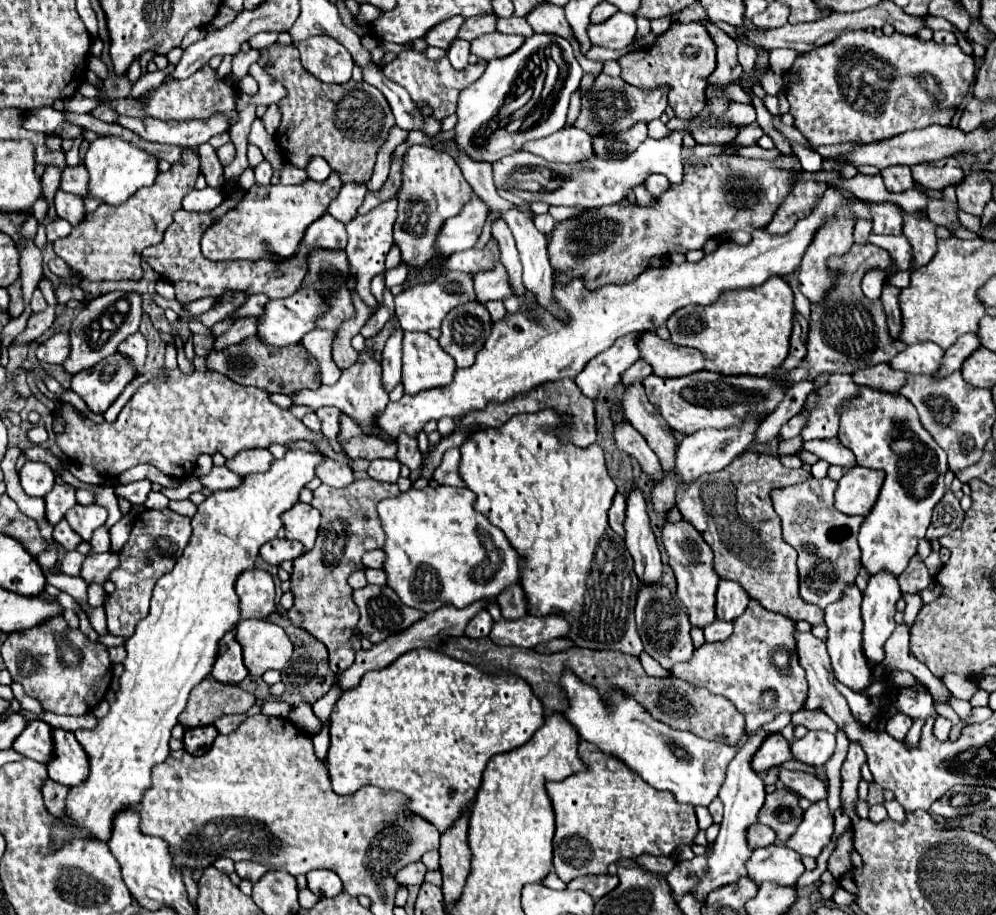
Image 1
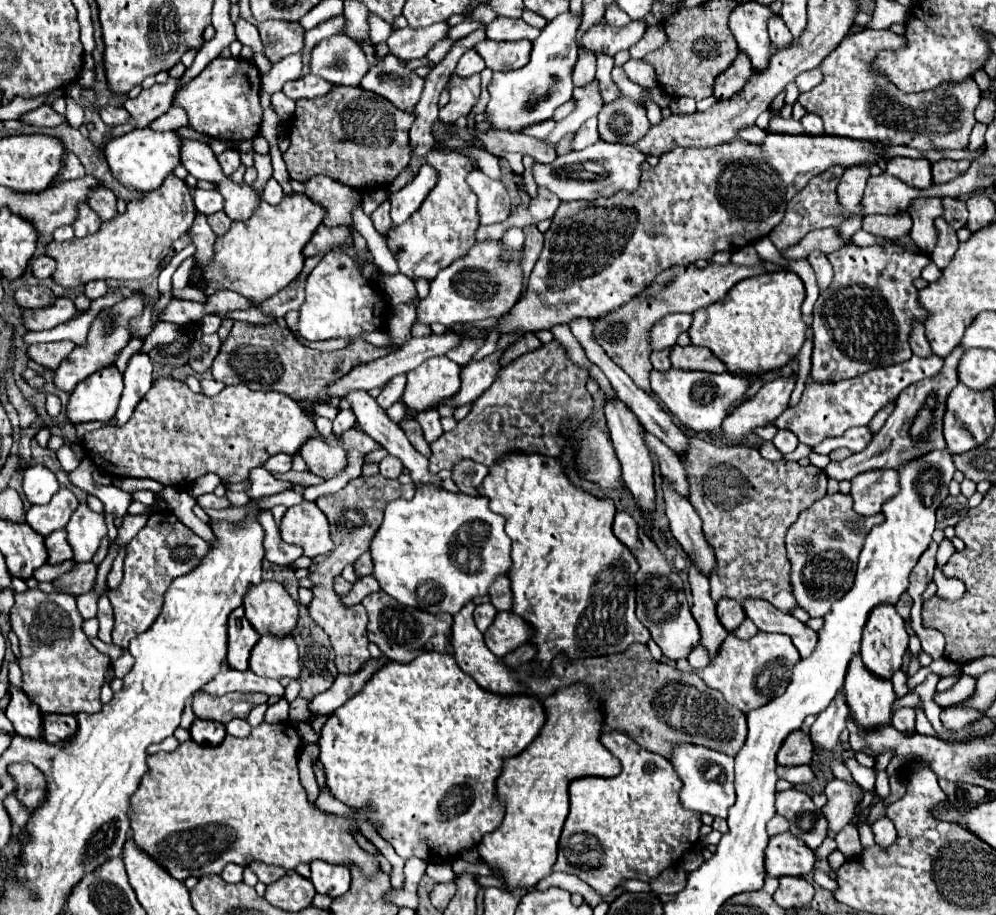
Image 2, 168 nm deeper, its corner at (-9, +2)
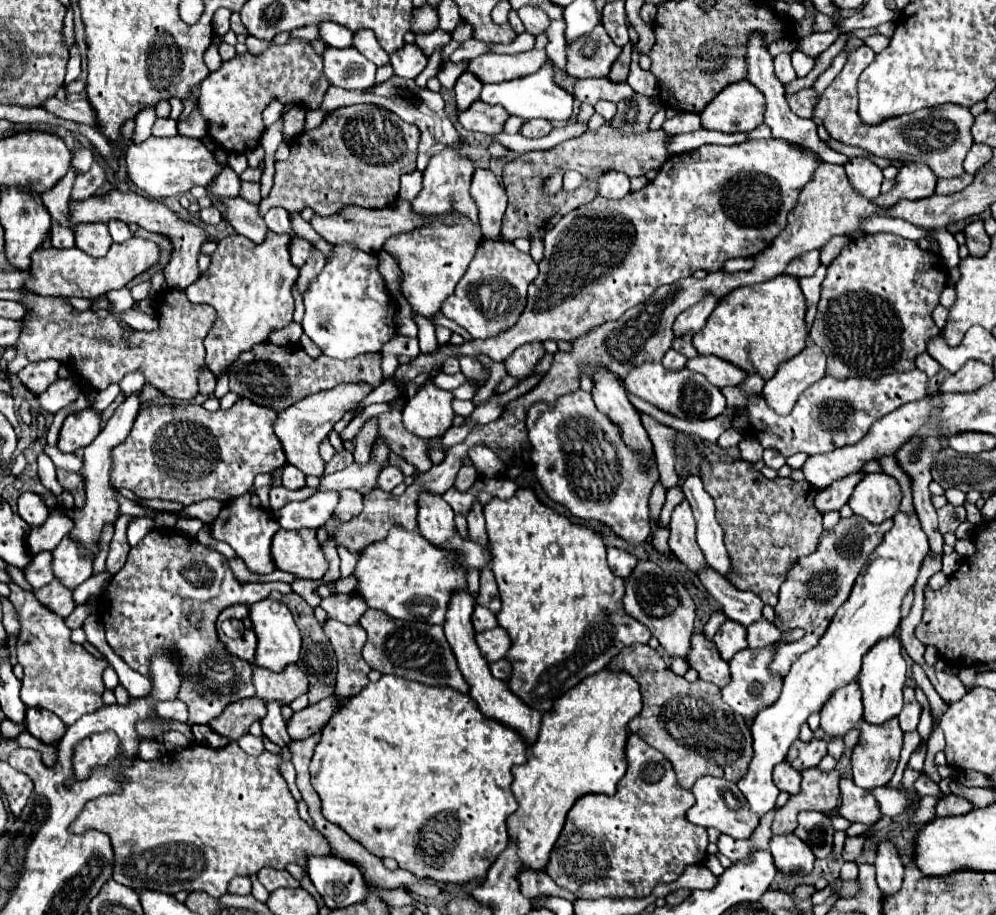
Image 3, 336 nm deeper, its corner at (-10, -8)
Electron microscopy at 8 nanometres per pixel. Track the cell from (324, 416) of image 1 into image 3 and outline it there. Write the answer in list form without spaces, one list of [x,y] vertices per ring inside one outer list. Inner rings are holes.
[[[344,450],[344,452],[336,452],[336,456],[328,462],[328,466],[326,466],[326,470],[324,470],[322,476],[332,474],[332,472],[336,472],[336,470],[342,470],[342,468],[346,468],[346,464],[352,464],[352,462],[354,462],[354,460],[352,460],[352,456],[350,456],[348,450]]]

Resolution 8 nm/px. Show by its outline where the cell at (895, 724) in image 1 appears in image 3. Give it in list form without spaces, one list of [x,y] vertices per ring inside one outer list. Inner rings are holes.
[[[906,686],[906,688],[904,688],[904,710],[902,710],[900,716],[898,716],[900,728],[902,728],[904,732],[916,730],[918,720],[920,720],[920,712],[922,712],[922,706],[920,706],[920,702],[918,702],[916,696],[914,696],[914,688]]]

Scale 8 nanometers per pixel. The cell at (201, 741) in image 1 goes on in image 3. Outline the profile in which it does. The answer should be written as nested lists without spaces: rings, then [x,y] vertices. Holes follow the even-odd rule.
[[[194,724],[192,732],[196,736],[196,742],[202,746],[208,746],[208,748],[222,748],[230,742],[226,736],[216,734],[208,724]]]

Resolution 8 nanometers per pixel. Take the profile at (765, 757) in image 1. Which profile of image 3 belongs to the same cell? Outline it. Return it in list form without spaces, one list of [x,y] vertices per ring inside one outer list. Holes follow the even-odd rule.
[[[812,738],[812,742],[800,742],[794,740],[794,744],[788,748],[786,760],[796,770],[806,770],[812,766],[818,766],[818,762],[826,756],[826,742]]]

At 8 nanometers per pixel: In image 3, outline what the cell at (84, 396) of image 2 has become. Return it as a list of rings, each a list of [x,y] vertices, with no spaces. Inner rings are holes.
[[[88,406],[76,414],[68,414],[68,418],[62,424],[56,446],[60,452],[74,454],[80,448],[86,448],[90,440],[98,436],[98,432],[100,432],[100,414]]]

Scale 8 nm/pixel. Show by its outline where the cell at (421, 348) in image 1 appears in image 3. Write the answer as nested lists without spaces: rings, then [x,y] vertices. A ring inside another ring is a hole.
[[[430,380],[404,406],[404,426],[422,440],[440,438],[454,420],[452,392],[436,388]]]

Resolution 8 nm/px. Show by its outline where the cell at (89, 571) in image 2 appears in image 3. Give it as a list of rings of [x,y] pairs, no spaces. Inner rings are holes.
[[[52,580],[50,584],[46,584],[40,590],[34,590],[36,600],[46,606],[50,612],[66,618],[72,610],[74,610],[74,600],[72,600],[72,592],[66,592],[66,588],[62,588],[62,584],[58,584],[58,580]]]

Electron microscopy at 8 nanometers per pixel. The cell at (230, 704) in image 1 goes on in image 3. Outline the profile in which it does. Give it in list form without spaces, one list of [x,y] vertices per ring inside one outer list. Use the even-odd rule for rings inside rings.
[[[246,698],[228,704],[224,712],[210,722],[210,726],[228,740],[238,740],[240,736],[248,734],[252,722],[262,720],[264,716],[266,716],[266,702],[260,698]]]

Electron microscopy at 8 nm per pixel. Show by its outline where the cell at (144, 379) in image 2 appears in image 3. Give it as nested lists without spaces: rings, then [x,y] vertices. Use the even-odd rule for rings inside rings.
[[[138,394],[130,396],[124,400],[124,404],[120,404],[114,412],[114,416],[108,420],[106,428],[96,436],[96,440],[84,448],[84,466],[82,466],[82,472],[80,476],[84,478],[86,482],[86,502],[82,508],[76,508],[76,510],[68,510],[68,508],[62,508],[62,512],[66,512],[66,516],[74,522],[74,528],[70,530],[70,538],[78,544],[82,556],[96,556],[100,552],[100,540],[102,540],[102,530],[106,524],[114,524],[120,516],[118,508],[118,498],[116,498],[116,490],[114,486],[110,484],[110,472],[112,472],[112,458],[110,458],[110,452],[114,446],[118,446],[118,442],[126,440],[134,420],[136,420],[136,414],[138,414],[138,408],[140,408],[140,400],[138,400]]]

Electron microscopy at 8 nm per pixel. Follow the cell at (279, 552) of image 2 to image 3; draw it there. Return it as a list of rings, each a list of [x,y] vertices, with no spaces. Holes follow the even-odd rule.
[[[246,492],[244,496],[238,496],[222,506],[220,514],[210,524],[210,534],[212,534],[212,538],[230,544],[232,550],[238,554],[238,558],[244,560],[244,564],[250,572],[270,574],[270,572],[274,572],[274,564],[272,564],[272,556],[270,556],[270,542],[272,542],[272,536],[278,532],[278,528],[280,528],[280,524],[276,522],[274,514],[266,508],[252,506],[250,494]]]

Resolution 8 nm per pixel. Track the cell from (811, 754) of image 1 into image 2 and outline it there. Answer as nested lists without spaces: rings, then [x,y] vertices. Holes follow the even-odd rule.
[[[835,698],[827,710],[823,710],[815,724],[811,726],[811,740],[821,750],[833,750],[839,742],[839,734],[845,730],[845,718],[849,714],[849,706],[845,698]]]

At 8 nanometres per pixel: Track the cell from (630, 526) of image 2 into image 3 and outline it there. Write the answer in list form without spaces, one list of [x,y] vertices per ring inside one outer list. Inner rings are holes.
[[[608,548],[608,566],[616,576],[628,578],[630,572],[634,570],[636,562],[638,562],[636,556],[632,556],[624,550],[618,550],[618,548]]]

